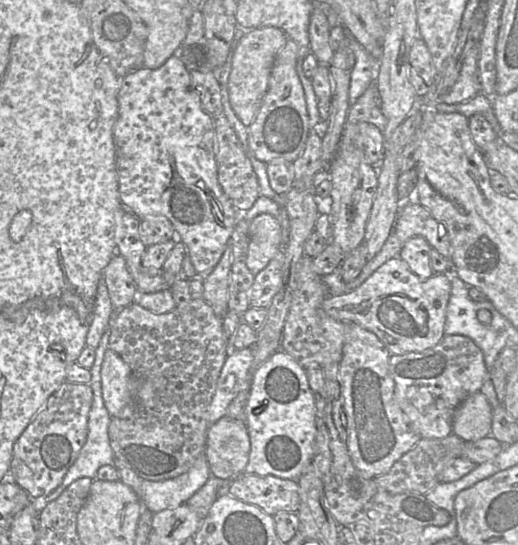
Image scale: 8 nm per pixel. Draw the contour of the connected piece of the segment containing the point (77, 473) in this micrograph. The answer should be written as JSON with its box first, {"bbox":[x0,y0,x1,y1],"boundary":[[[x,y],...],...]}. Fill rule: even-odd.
{"bbox":[43,325,114,505],"boundary":[[[109,325],[101,336],[98,346],[95,348],[95,358],[92,367],[89,369],[91,374],[91,380],[89,386],[92,389],[93,399],[88,413],[88,424],[87,424],[87,438],[86,442],[82,446],[78,457],[72,466],[68,469],[66,474],[63,477],[62,483],[54,489],[51,493],[46,496],[43,496],[45,499],[45,505],[55,500],[72,482],[79,478],[88,477],[92,480],[96,479],[97,470],[103,465],[113,465],[114,453],[109,443],[108,437],[108,427],[110,423],[111,416],[109,415],[103,401],[102,396],[102,385],[101,385],[101,366],[103,363],[103,358],[106,349],[108,348],[110,336]]]}

